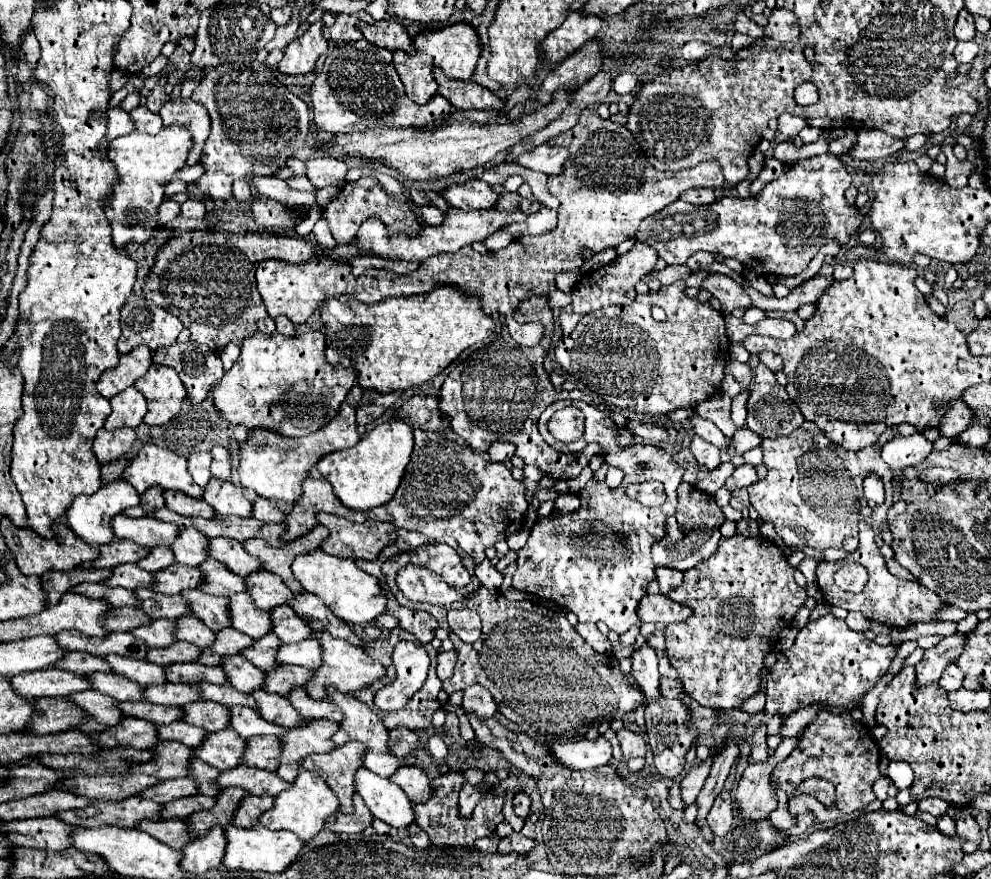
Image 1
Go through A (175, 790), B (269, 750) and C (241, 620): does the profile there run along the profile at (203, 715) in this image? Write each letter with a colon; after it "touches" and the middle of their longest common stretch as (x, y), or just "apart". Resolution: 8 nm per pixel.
A: apart
B: apart
C: apart

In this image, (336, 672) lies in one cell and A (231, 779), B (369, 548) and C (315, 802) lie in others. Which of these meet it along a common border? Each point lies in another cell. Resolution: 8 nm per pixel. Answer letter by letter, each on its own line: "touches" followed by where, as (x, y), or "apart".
A: apart
B: apart
C: apart

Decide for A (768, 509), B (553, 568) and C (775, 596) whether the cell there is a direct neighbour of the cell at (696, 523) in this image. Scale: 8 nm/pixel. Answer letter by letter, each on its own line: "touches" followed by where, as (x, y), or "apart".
A: apart
B: touches (665, 524)
C: touches (705, 559)

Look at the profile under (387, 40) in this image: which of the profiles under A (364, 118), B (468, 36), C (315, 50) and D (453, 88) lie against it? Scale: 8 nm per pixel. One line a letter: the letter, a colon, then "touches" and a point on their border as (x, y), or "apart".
A: touches (377, 45)
B: touches (406, 52)
C: apart
D: apart

